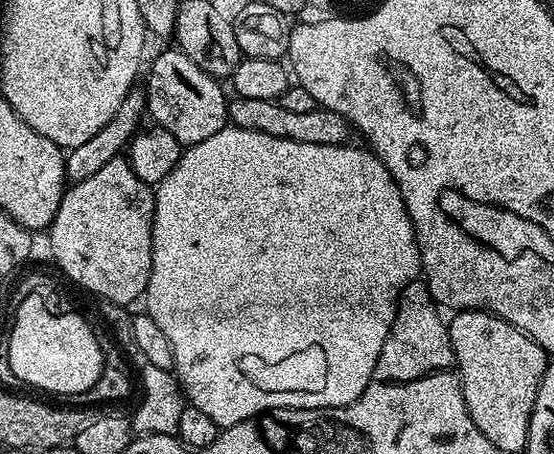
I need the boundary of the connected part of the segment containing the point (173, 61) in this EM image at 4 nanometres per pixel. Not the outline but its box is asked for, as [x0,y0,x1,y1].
[144,49,228,147]

